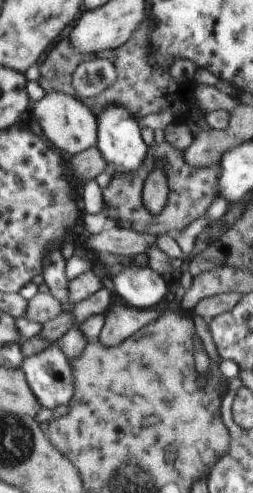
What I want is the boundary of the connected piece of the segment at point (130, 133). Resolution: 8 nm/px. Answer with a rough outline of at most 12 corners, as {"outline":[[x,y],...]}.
{"outline":[[122,106],[95,115],[95,145],[113,174],[147,152],[137,118]]}

